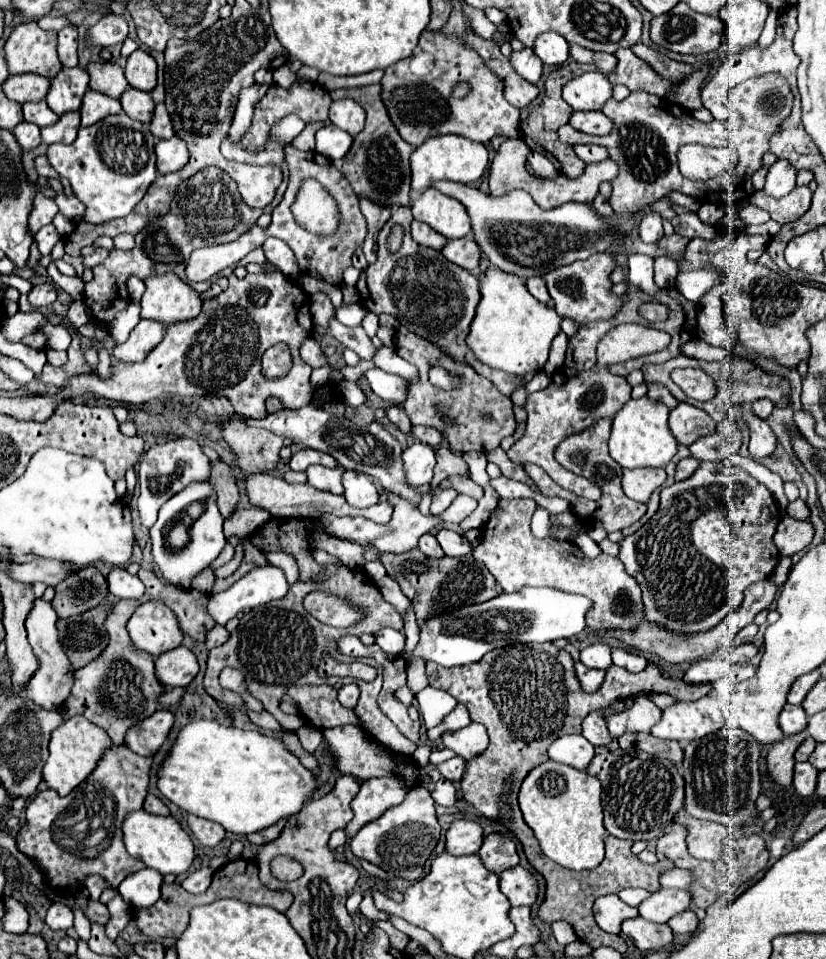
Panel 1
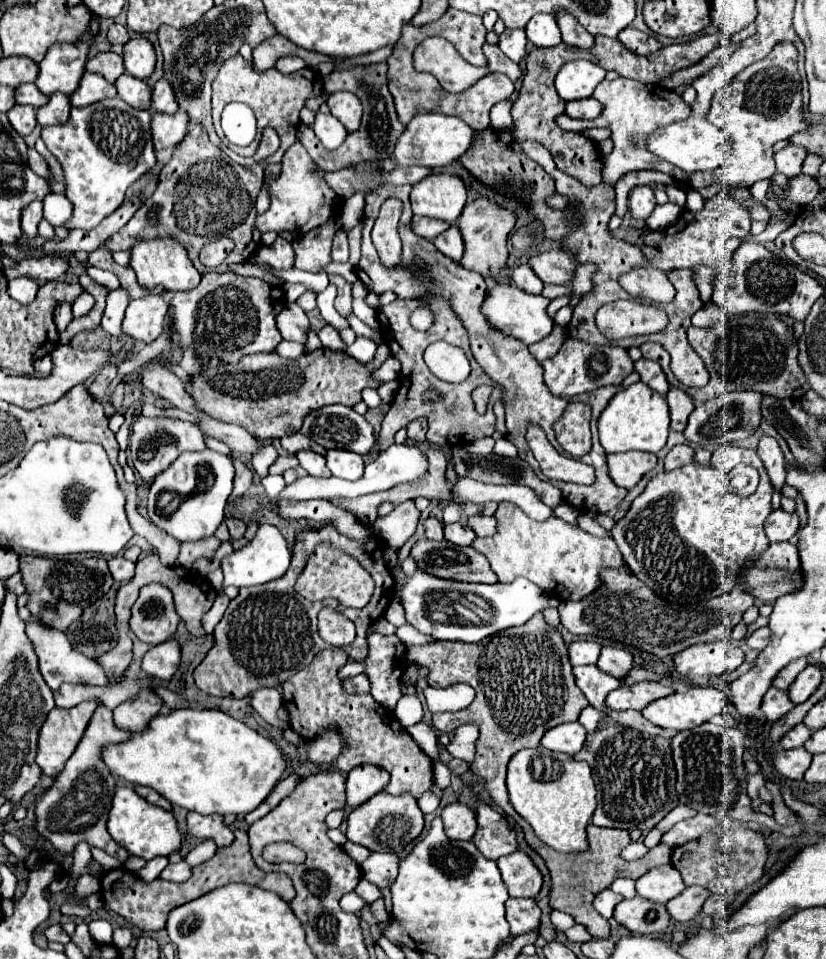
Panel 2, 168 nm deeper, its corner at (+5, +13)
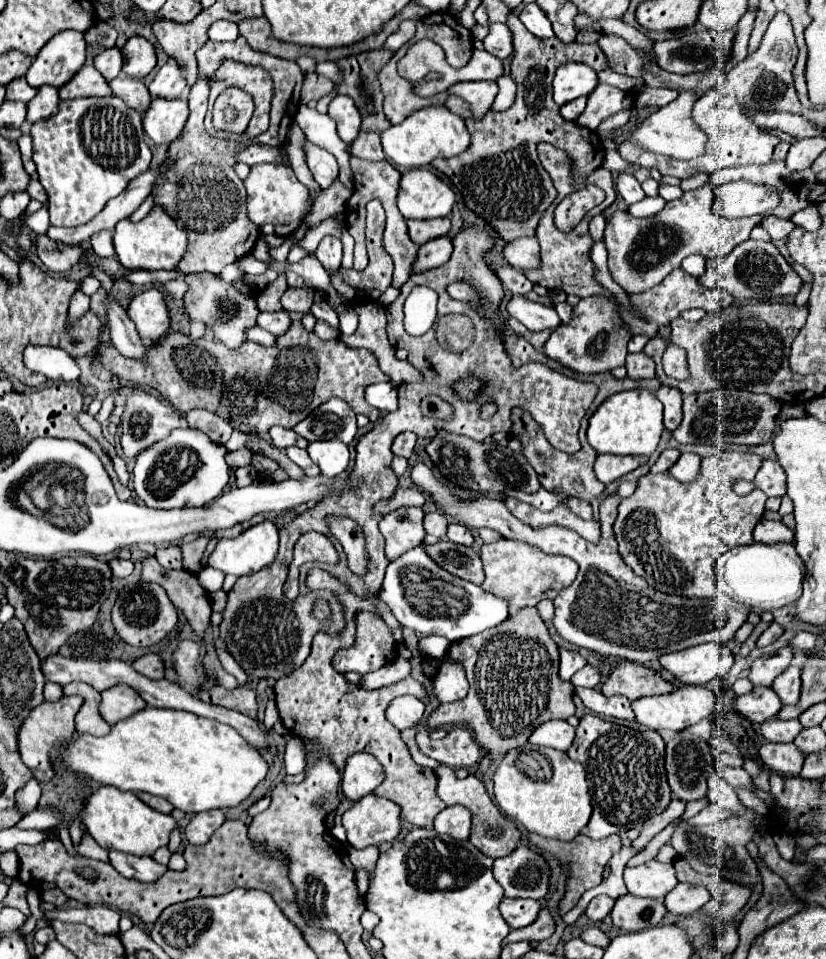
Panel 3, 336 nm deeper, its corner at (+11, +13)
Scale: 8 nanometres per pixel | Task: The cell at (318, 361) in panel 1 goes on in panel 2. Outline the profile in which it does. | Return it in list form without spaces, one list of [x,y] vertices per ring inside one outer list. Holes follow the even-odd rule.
[[[294,302],[286,304],[286,308],[276,316],[276,322],[284,340],[294,340],[300,344],[306,342],[306,332],[310,328],[310,322],[306,312],[298,304]]]

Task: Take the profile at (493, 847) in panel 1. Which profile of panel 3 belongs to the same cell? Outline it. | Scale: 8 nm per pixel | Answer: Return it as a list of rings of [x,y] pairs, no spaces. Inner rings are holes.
[[[440,766],[436,770],[436,776],[438,776],[438,796],[446,802],[446,804],[462,804],[466,806],[470,812],[472,812],[472,832],[470,832],[470,842],[482,852],[486,854],[488,858],[502,858],[502,856],[508,856],[518,840],[520,840],[520,830],[516,828],[516,824],[512,820],[508,820],[498,808],[496,804],[490,800],[484,784],[468,774],[464,780],[460,780],[452,768],[448,766]]]

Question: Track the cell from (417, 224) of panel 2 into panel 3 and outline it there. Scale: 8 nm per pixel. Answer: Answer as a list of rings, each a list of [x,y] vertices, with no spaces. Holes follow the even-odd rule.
[[[434,218],[434,220],[408,220],[408,234],[416,244],[424,244],[432,238],[446,236],[450,230],[448,218]]]

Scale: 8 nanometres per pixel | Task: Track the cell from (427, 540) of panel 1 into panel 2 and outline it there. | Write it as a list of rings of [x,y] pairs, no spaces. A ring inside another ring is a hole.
[[[426,518],[424,522],[424,534],[428,540],[442,540],[444,538],[444,530],[442,530],[442,522],[438,518]]]

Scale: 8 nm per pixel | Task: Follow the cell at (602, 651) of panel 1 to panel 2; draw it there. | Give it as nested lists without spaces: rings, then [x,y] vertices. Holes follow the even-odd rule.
[[[576,640],[568,646],[570,654],[570,664],[580,666],[580,664],[596,664],[598,654],[600,654],[600,644],[594,640]]]

